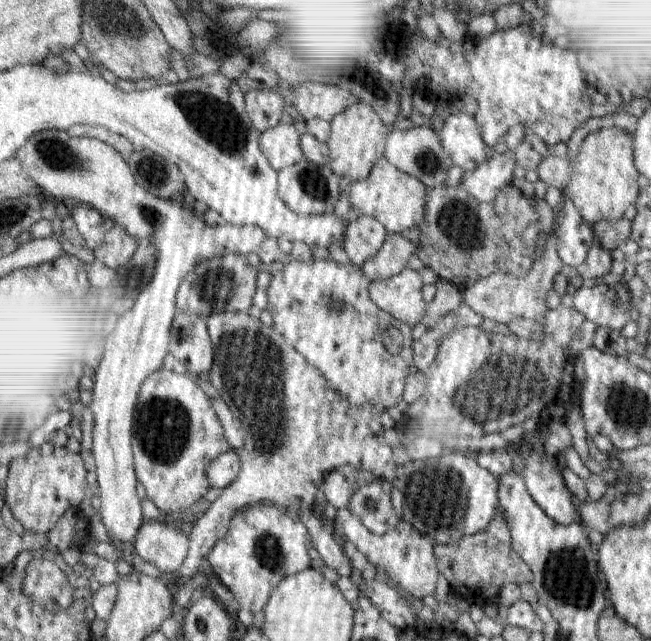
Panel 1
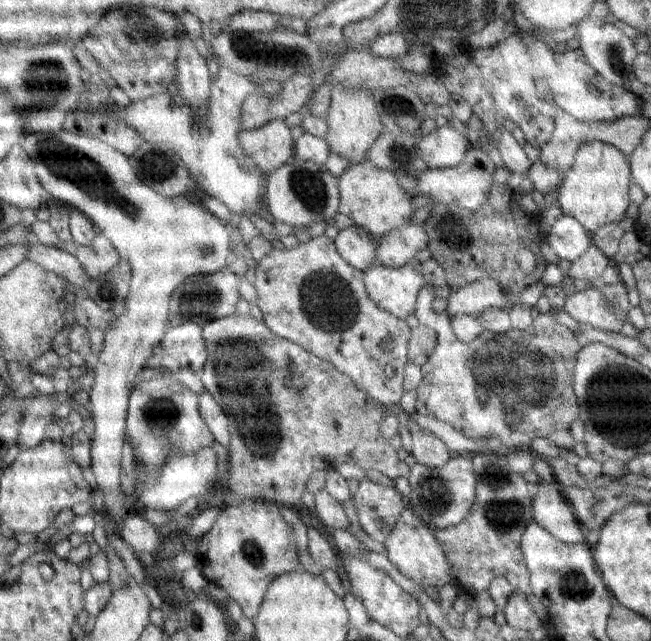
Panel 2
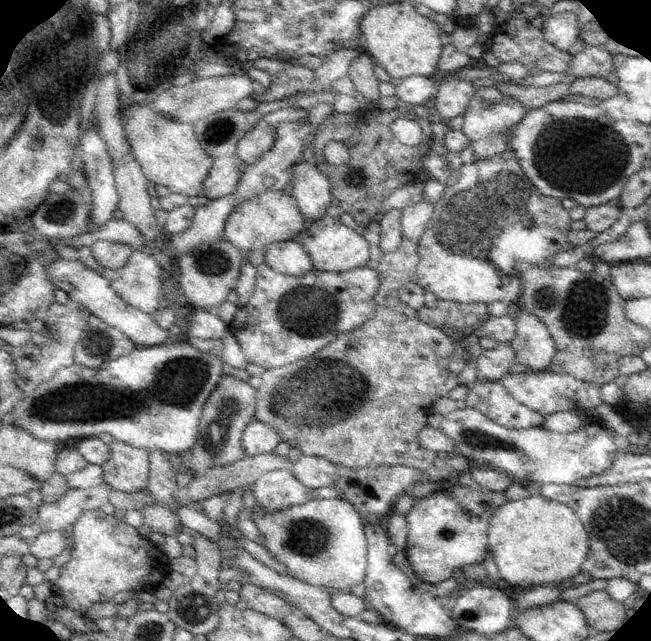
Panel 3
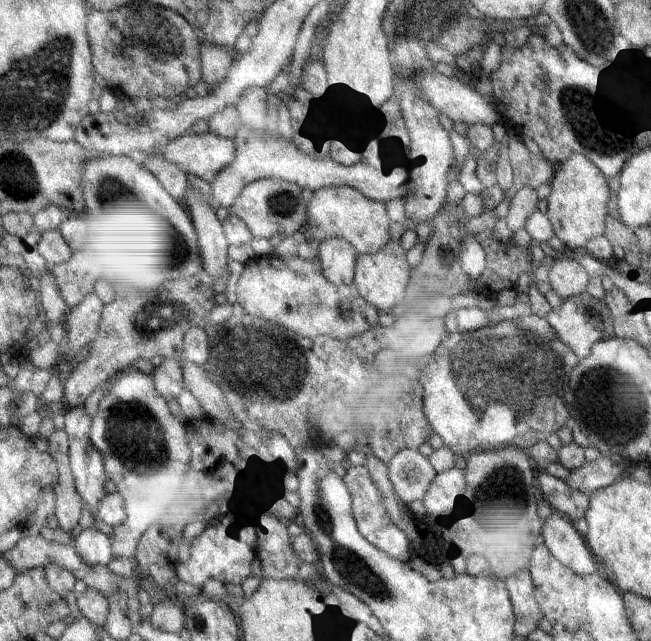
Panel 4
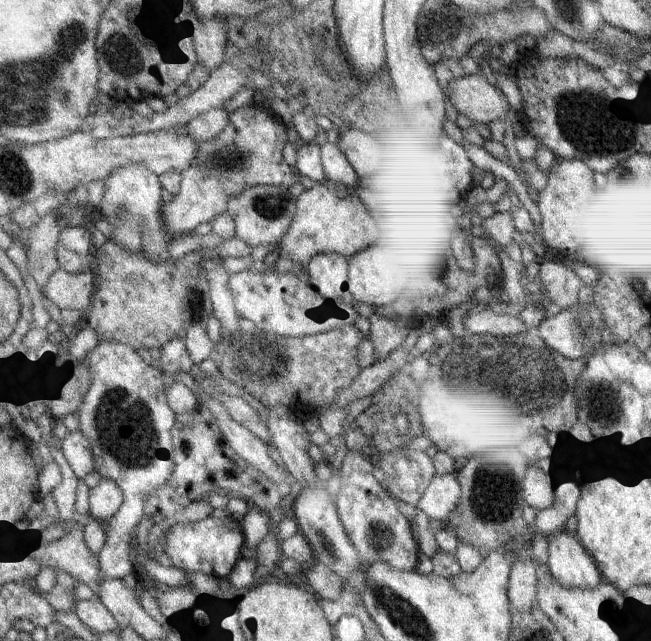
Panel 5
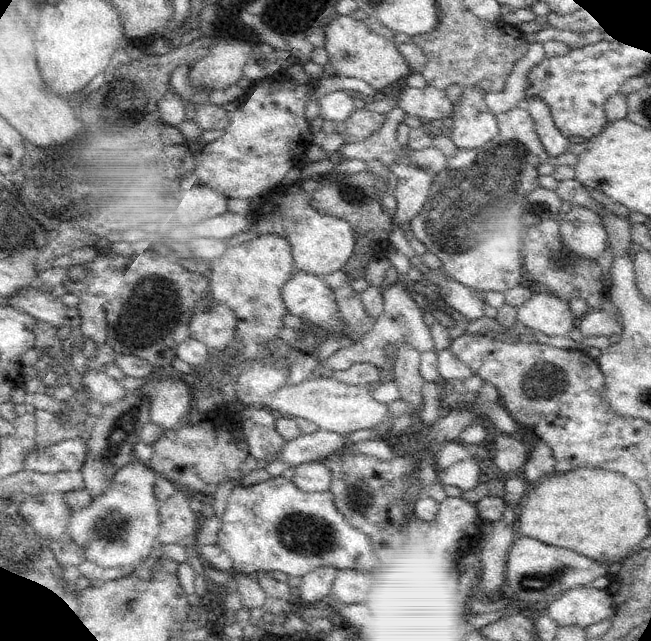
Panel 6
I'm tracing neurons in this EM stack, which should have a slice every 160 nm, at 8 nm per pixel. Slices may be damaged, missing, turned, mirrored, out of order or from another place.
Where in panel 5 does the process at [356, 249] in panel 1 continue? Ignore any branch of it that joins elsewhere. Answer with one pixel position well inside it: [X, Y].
[330, 271]

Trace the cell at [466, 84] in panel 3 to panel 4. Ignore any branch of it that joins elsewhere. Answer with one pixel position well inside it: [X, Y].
[567, 278]

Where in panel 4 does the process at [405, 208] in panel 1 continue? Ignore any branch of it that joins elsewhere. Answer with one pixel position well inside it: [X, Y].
[334, 212]

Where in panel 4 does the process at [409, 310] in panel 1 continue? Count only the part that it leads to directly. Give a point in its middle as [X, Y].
[381, 278]

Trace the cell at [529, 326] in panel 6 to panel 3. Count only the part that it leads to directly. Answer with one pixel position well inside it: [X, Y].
[533, 344]

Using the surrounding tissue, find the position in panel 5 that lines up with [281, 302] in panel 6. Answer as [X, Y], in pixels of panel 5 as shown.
[303, 272]

